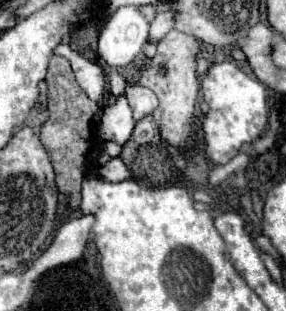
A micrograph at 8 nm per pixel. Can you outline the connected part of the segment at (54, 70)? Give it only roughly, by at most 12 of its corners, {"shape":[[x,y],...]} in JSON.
{"shape":[[52,56],[40,130],[58,192],[80,206],[90,98],[70,62]]}

